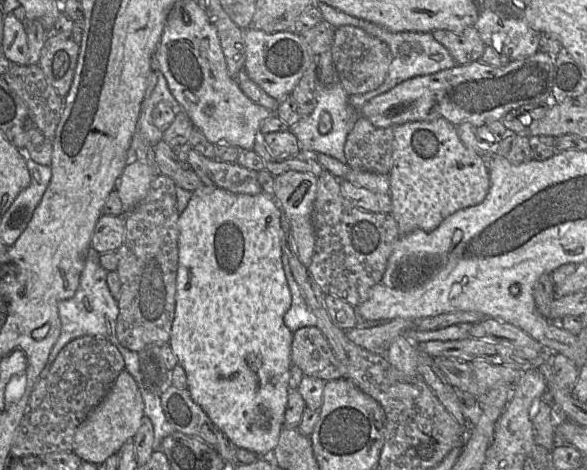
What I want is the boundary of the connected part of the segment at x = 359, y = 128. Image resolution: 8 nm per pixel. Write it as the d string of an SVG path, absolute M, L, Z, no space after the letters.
M360 116L349 132L344 154L351 170L389 175L393 166L395 127L378 128Z

